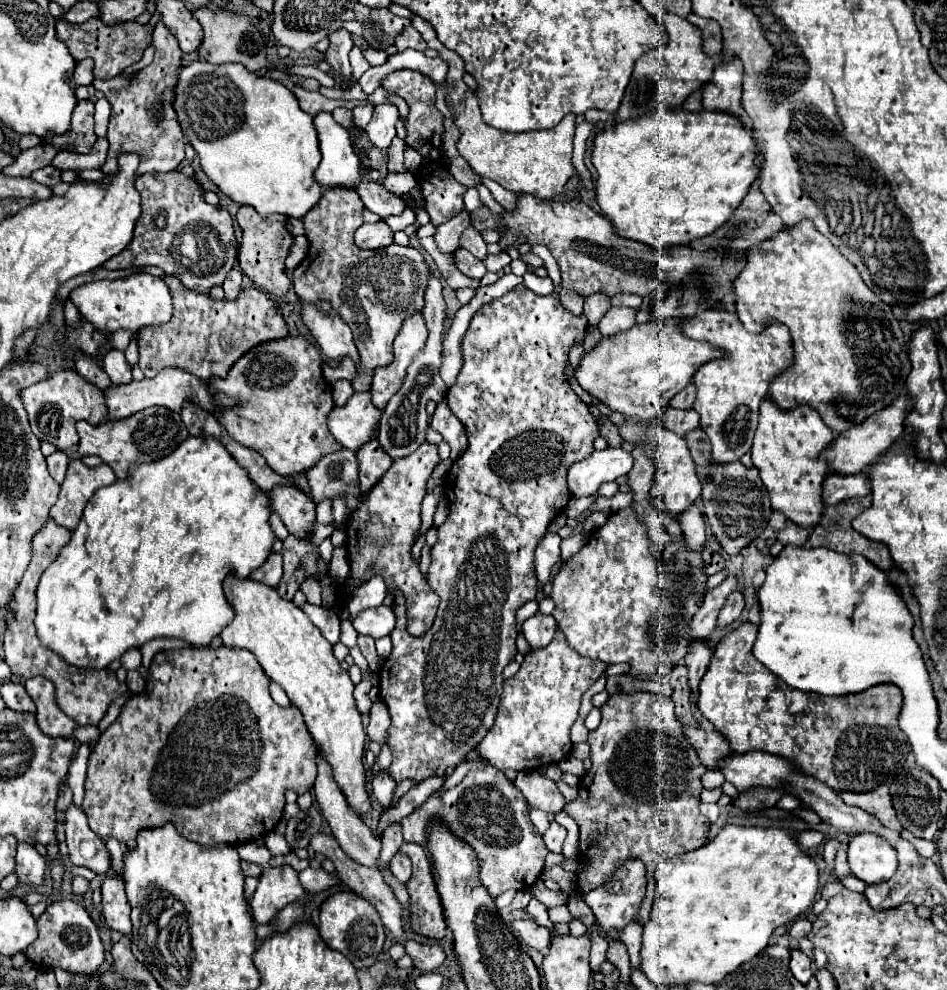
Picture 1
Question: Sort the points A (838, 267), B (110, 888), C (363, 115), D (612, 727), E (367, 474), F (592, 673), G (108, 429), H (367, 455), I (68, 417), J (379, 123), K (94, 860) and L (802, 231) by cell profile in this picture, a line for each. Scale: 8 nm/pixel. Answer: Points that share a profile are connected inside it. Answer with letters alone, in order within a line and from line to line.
A L
B
C
D
E H
F
G
I
J
K

